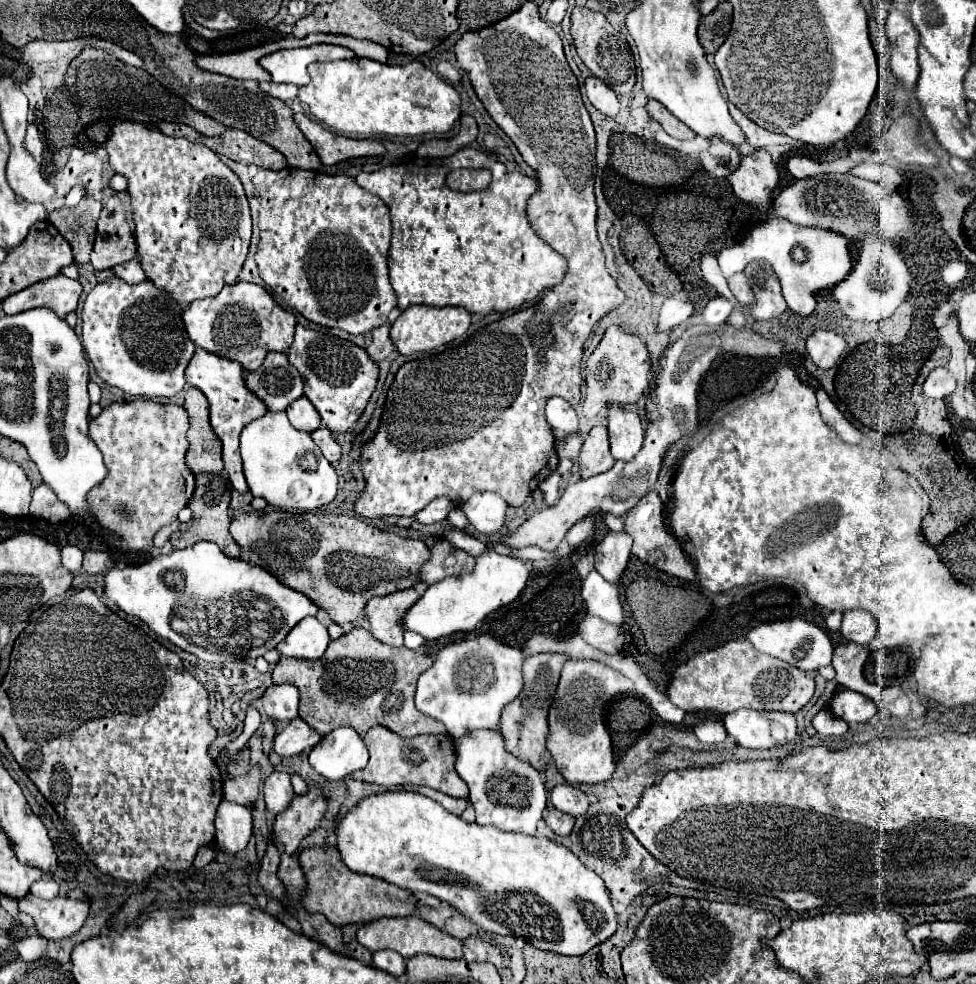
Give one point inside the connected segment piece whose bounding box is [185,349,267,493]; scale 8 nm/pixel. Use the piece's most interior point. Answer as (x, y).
(222, 381)

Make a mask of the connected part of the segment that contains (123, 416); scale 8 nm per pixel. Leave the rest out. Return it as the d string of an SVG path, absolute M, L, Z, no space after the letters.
M123 401L123 403L111 403L101 411L99 417L89 421L89 437L97 445L97 449L103 453L107 477L101 485L89 491L87 501L93 509L93 517L99 521L101 527L107 531L119 535L127 541L131 551L145 551L149 545L153 545L155 533L177 521L177 513L187 507L195 493L195 473L187 467L185 455L187 455L187 433L189 421L187 411L175 403L159 403L159 401Z

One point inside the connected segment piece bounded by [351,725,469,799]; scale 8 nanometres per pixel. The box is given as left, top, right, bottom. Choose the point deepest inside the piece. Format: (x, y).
(428, 760)

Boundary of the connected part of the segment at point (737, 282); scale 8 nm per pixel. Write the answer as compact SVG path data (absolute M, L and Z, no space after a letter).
M735 273L733 277L729 277L729 289L743 307L749 307L753 303L753 293L745 273Z

